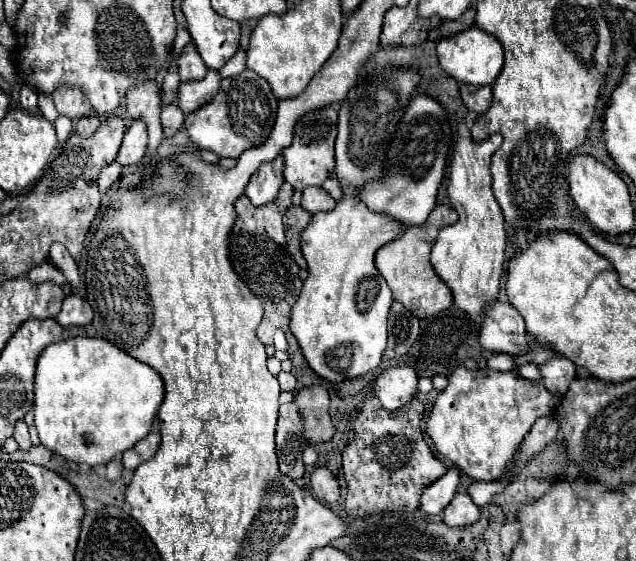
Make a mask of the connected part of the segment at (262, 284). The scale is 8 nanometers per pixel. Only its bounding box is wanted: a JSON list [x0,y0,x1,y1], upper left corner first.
[229,183,303,345]

